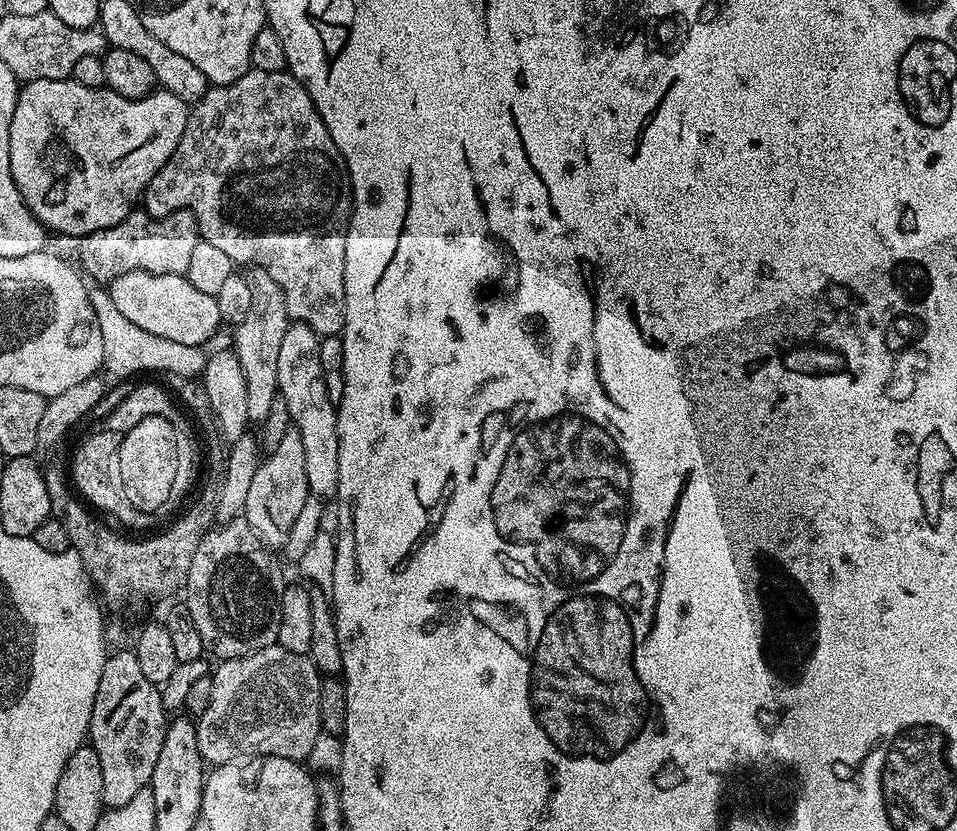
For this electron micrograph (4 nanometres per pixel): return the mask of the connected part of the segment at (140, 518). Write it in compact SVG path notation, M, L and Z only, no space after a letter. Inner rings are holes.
M101 430L101 432L90 433L77 446L76 453L72 456L72 464L70 460L70 480L74 485L75 491L97 513L105 512L105 514L100 514L105 517L113 516L114 519L121 520L124 524L129 524L129 529L135 530L140 527L146 527L150 523L146 518L146 514L140 513L131 506L130 498L126 498L126 490L122 490L122 470L118 467L121 439L122 436L119 432Z

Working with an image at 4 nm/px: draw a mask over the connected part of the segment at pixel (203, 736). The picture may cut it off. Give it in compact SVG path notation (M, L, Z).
M271 644L239 660L220 660L211 673L210 706L195 721L198 750L212 766L250 756L307 761L320 727L322 674L311 659Z

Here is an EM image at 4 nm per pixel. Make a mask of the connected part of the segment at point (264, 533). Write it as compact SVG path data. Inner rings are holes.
M290 427L286 430L286 434L282 434L282 442L278 442L274 453L261 459L250 491L246 493L246 506L242 516L248 521L254 534L258 534L263 544L267 544L273 550L280 550L287 545L290 530L298 514L302 514L302 506L306 506L309 498L306 453L302 446L302 438L298 438L296 428Z

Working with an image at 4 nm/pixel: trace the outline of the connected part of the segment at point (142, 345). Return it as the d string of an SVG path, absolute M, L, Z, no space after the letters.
M102 286L92 287L87 289L88 301L94 309L99 329L102 331L106 372L109 371L112 375L120 378L126 378L140 372L156 371L160 371L160 374L181 374L192 379L197 379L203 375L208 357L203 347L179 344L168 338L146 332L123 316L118 306L113 302L109 289Z

